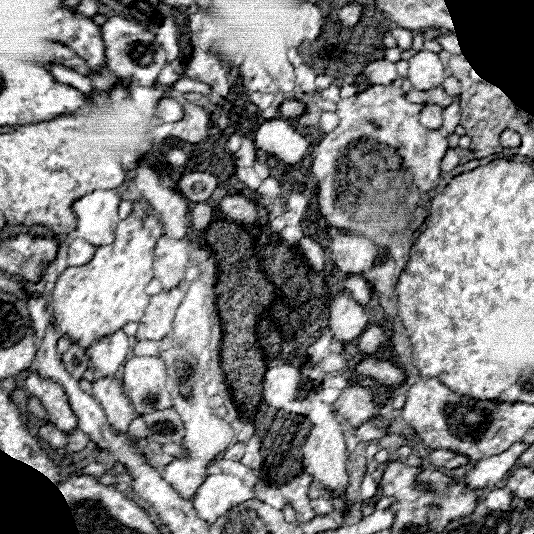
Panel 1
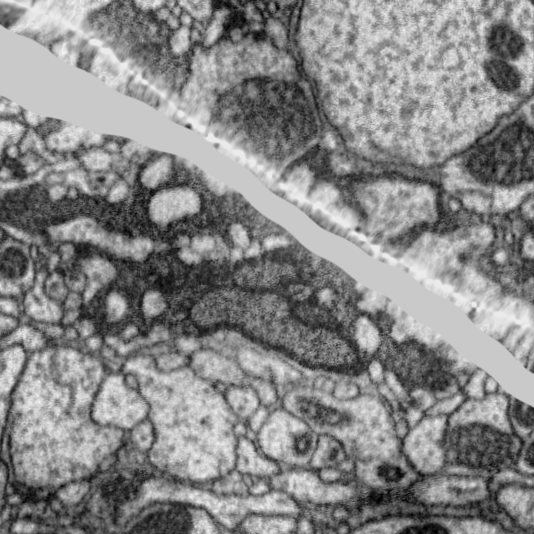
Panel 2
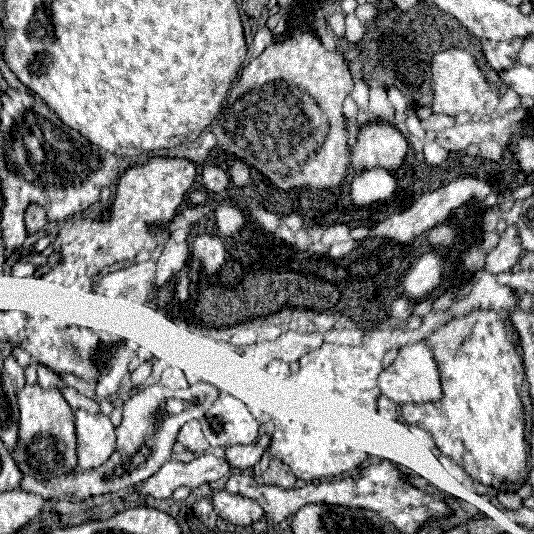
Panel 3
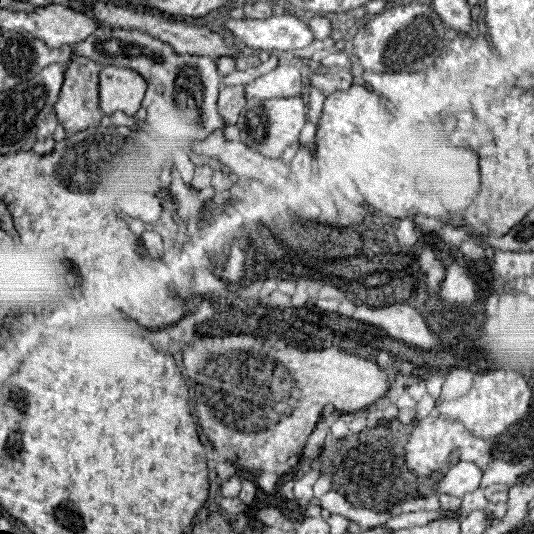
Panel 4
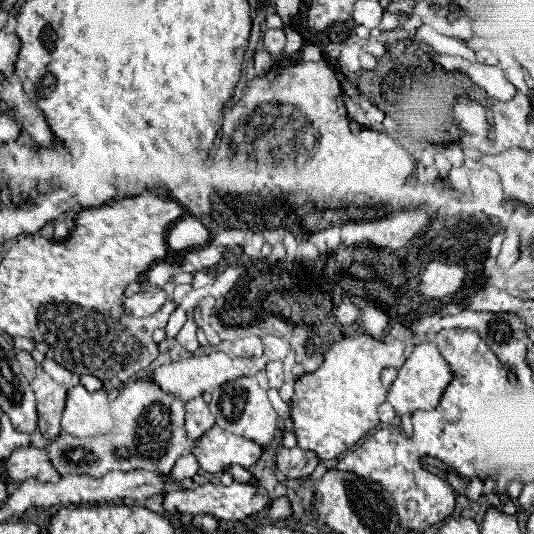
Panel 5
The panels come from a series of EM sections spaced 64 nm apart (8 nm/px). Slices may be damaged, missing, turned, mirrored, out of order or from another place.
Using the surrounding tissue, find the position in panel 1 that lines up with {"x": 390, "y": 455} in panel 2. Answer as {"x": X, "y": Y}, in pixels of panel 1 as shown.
{"x": 196, "y": 473}

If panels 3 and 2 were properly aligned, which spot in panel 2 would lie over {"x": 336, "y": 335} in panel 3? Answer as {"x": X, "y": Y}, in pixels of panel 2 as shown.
{"x": 184, "y": 359}

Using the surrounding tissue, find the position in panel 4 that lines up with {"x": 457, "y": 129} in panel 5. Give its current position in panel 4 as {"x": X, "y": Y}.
{"x": 422, "y": 431}

